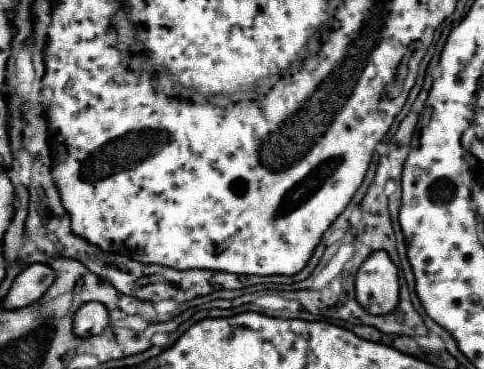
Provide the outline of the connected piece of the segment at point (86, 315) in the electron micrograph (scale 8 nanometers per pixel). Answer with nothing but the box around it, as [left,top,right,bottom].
[73,303,109,339]

